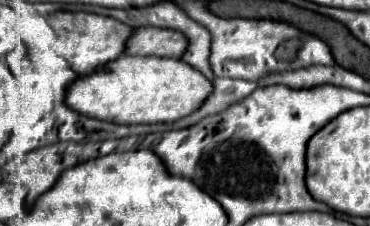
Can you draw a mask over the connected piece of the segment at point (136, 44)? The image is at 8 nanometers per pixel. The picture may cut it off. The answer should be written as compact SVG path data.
M138 28L126 44L130 56L166 56L180 58L188 46L184 34L168 28Z

